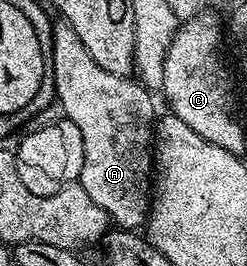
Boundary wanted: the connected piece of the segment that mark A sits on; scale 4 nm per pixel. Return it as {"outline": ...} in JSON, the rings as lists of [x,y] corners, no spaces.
{"outline":[[[58,20],[53,26],[54,39],[54,71],[51,74],[56,100],[61,101],[64,116],[75,127],[79,127],[79,135],[83,135],[83,167],[79,183],[99,207],[109,214],[114,226],[137,231],[148,222],[151,208],[151,178],[155,173],[155,157],[153,142],[155,140],[155,116],[153,117],[153,101],[150,90],[144,87],[133,89],[129,77],[116,77],[111,71],[103,71],[95,59],[83,47],[83,39],[75,35],[75,31],[66,21]]]}

